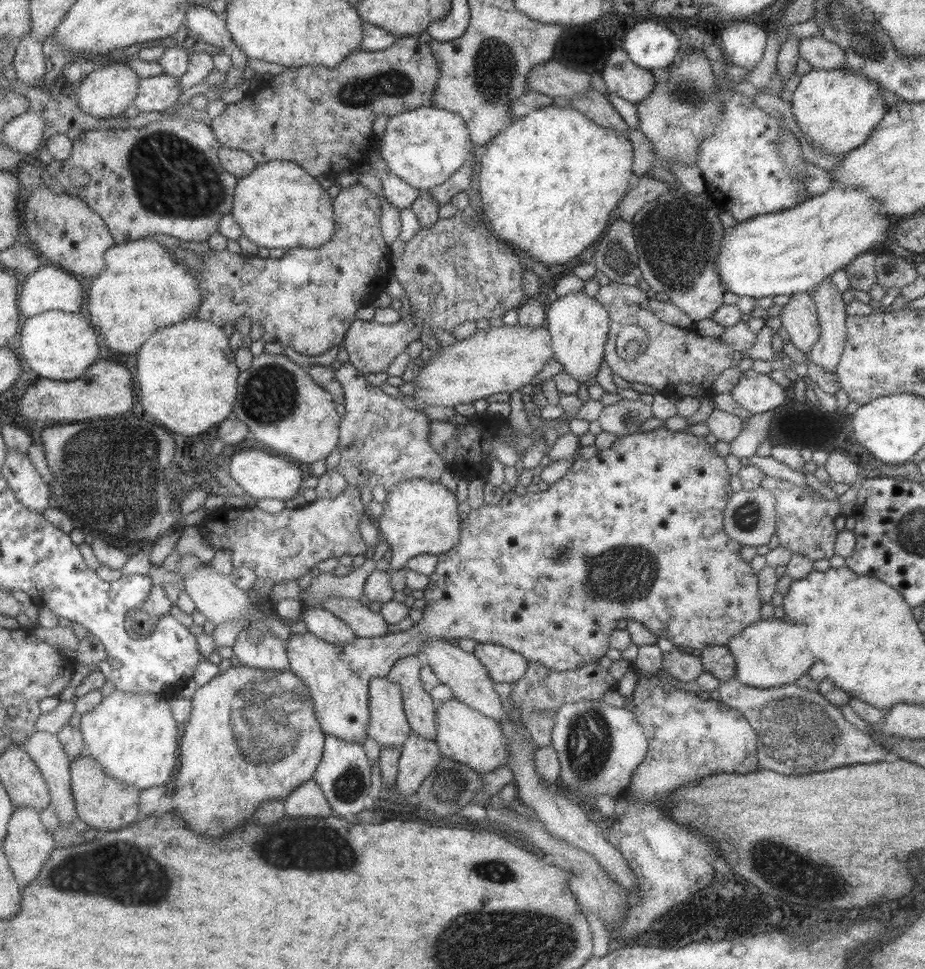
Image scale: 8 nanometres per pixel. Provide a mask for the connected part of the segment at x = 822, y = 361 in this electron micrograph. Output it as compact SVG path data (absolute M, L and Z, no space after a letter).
M824 278L811 292L811 296L818 314L820 337L808 352L808 359L825 372L833 373L846 337L846 305L841 299L841 293L830 283L830 278Z

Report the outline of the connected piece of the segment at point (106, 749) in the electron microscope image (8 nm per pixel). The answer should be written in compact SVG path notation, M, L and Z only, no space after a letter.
M116 689L110 695L104 696L102 701L90 711L81 716L81 732L85 737L90 754L96 761L118 781L136 786L140 790L147 790L152 786L167 784L180 764L180 744L178 719L173 718L170 701L157 693L143 691L140 693L125 693Z

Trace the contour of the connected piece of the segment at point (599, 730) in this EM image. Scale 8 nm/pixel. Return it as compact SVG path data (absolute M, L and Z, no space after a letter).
M579 699L563 703L552 719L550 745L556 750L560 764L561 788L579 790L585 798L609 795L620 799L621 790L629 784L629 774L643 760L648 749L647 737L631 710L609 706L602 700Z

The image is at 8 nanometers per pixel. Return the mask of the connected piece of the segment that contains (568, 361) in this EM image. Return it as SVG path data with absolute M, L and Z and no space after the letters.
M583 289L568 292L557 297L546 311L544 326L551 339L554 360L579 384L588 380L588 386L595 382L599 364L604 360L604 344L609 339L609 318L605 307L593 297L585 295Z

